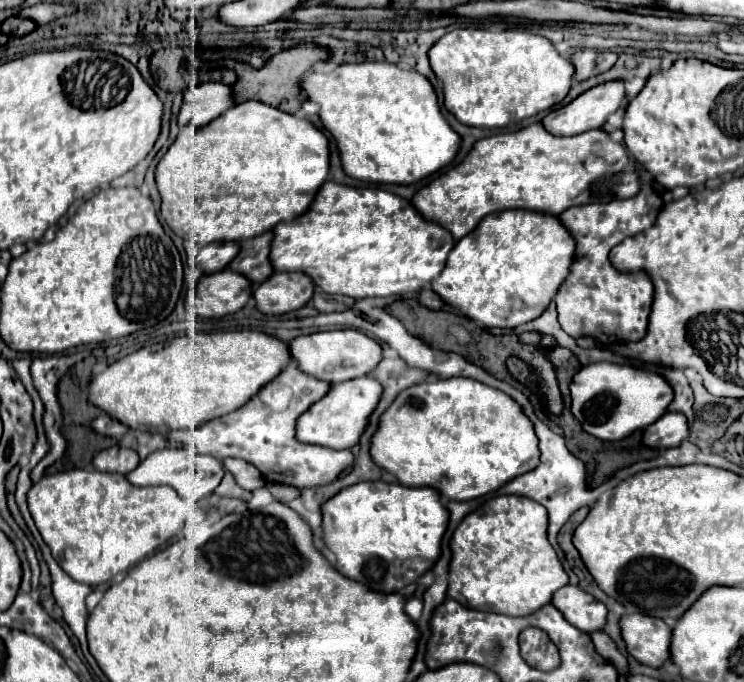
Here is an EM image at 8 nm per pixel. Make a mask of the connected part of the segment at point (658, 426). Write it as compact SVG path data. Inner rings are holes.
M664 413L654 425L644 431L642 443L656 449L678 447L688 437L688 421L682 413Z

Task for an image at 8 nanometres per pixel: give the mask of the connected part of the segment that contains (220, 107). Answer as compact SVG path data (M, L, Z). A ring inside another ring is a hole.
M204 83L190 87L184 95L184 103L178 115L178 123L184 127L186 117L194 127L208 125L222 113L234 107L234 91L224 83Z

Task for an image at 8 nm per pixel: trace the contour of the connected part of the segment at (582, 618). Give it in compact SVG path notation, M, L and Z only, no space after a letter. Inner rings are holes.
M562 587L554 593L552 605L562 611L566 621L570 621L574 627L586 633L600 631L606 625L606 605L590 597L590 593L582 591L580 587Z

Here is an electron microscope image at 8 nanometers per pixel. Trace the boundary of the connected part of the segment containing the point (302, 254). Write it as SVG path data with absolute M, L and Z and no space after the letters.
M326 181L314 199L310 213L274 227L270 259L278 271L304 271L322 291L357 300L420 291L442 273L452 247L454 239L450 231L424 219L410 201L376 187L352 187Z

